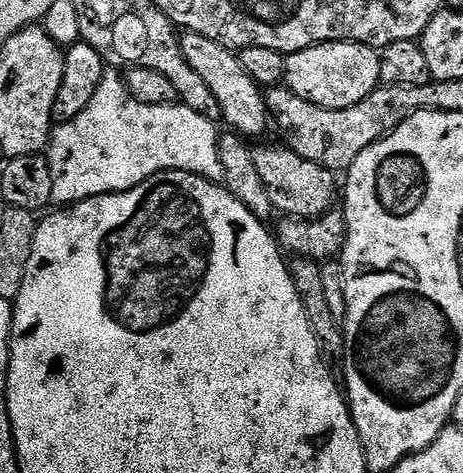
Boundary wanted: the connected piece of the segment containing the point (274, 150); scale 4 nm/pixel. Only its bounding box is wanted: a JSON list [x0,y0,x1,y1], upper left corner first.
[253,145,339,219]

